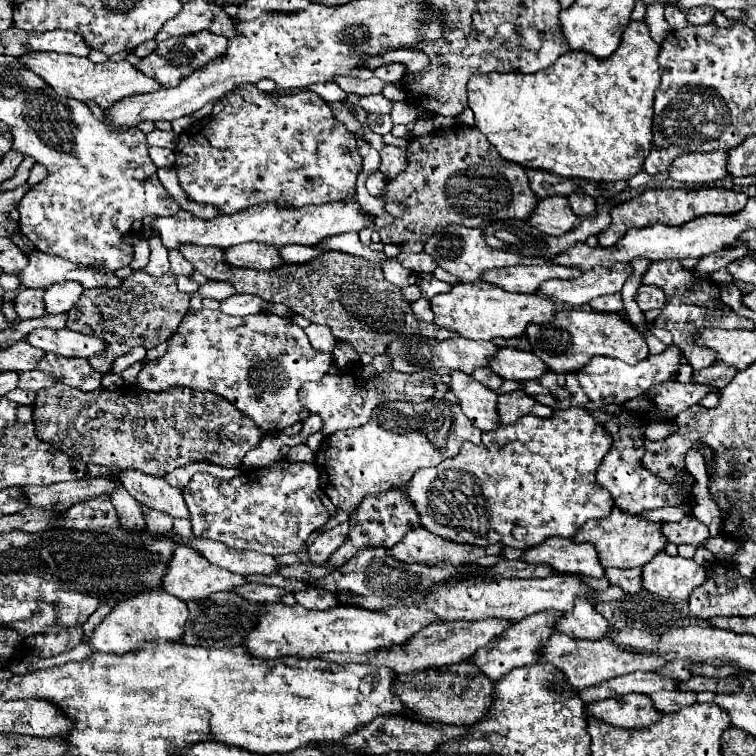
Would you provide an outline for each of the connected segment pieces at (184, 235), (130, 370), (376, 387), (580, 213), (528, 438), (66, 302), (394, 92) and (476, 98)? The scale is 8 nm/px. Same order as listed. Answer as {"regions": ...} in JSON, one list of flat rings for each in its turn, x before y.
{"regions":[[[335,201,335,203,325,203,325,205,305,205,299,209,293,207,277,207,273,203,257,205,247,211,239,211,235,215,225,215,219,213,213,219,199,219,193,213,179,209,177,215,173,217,157,217,153,223,143,225,139,231,131,231,129,239,125,239,129,245,135,245,139,239,151,239,159,237,165,245,165,249,179,249,179,245,191,243,191,245,201,245,201,247,219,247,227,249,237,243,247,243,247,241,257,241,273,247,285,247,285,245,315,245,317,241,347,233,347,231,361,231,365,229,373,217,365,217,365,211,359,209,357,201,351,201,347,205]],[[139,361,139,363,133,363,131,367,127,367,125,371,121,371,119,373,119,377,125,381,125,383,129,383,129,385,133,385,135,381,137,381,137,373,141,371,141,367,143,367,143,363]],[[377,355,369,365,357,365,351,371,343,375,323,375,319,381,305,383,299,391,299,401,305,409,311,413,317,413,323,417,323,431,325,435,331,435,339,429,353,429,361,427,369,421,371,409,379,407,385,401,415,401,421,403,425,399,431,399,435,393,433,379,429,371,421,373,395,373,391,369,391,359,387,355]],[[575,191,567,195,567,201,577,217,591,217,595,213,595,199,591,195,585,195,583,191]],[[569,407,567,411,553,411,553,415,549,419,537,419,535,415,525,415,525,419,519,419,517,423,509,425,509,427,499,427,497,431,487,431,483,433,483,441,481,445,473,445,471,441,465,441,461,451,451,457,441,461,437,467,429,467,429,469,421,469,413,475,413,479,409,481,409,497,415,503,417,511,421,513,421,525,429,531,433,531,435,535,441,535,453,543,461,543,461,545,479,545,479,547,487,547,489,543,503,543,507,547,515,547,515,549,527,549,527,547,535,547,539,543,543,543,547,537,565,537,571,539,581,525,587,519,601,519,605,515,609,515,609,511,613,509,613,499,611,495,597,487,595,483,595,473,599,463,603,461,603,457,609,453,611,449,611,435,605,431,603,425,599,425,587,411,581,411,579,407]],[[77,281,55,283,45,289,45,295,43,295,45,311,47,313,67,313,75,305,75,301,81,297,81,293,83,293,83,287]],[[396,84,385,86,382,90,382,94,393,102,403,101,406,97,405,91,401,89,401,86]],[[631,21,627,25,627,29,623,31,621,37,621,45,619,49,609,57,609,59,597,59,595,55,589,55,585,51,567,51,565,55,561,55,557,59,557,63,553,63,553,67,533,73,533,75,521,75,521,73,485,73,485,75,475,75,473,79,469,79,467,83,467,101,469,107,475,113,475,127,491,141,491,145,495,145,495,149,499,151,499,155,505,161,517,163,525,169,543,169,549,173,557,173,561,177,571,177,571,179,585,179,585,181,603,181,603,183,615,183,615,181,627,181,633,175,637,175,643,167,645,157,651,151,651,125,653,125,653,95,655,89,659,85,659,63,657,63,657,55,659,55,659,45,651,39,649,35,649,27,645,21]]]}

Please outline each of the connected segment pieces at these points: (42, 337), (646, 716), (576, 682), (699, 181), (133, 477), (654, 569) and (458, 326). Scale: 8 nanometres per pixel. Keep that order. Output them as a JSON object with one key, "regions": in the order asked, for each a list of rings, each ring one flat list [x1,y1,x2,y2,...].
{"regions":[[[41,329,41,331,31,331,25,341,33,347,39,347,43,351,51,351,61,357,93,357,99,355,105,349,105,341,93,337,93,335,83,335,71,329]],[[637,693,589,703,585,705,585,717,591,715,597,721,623,729,649,727,649,723,655,723,661,717,661,713,653,707,647,695,637,695]],[[555,631,549,637,549,643,545,643,545,647,541,647,541,663,551,663,551,665,559,667,559,671,565,677,567,687,581,691,585,687,591,687,595,683,601,683,601,681,607,681,607,679,613,679,613,677,619,677,625,673,655,671,661,665,665,665,665,659,661,655,653,655,653,653,633,653,633,651,621,649,607,637,597,639,597,641,575,641,575,639,569,639,565,633]],[[709,151,709,153,679,155,671,163,667,175,685,187,701,187,703,183,725,179,725,177,729,177,727,153]],[[121,469,117,473,117,477,121,479,125,489,139,503,145,503,147,507,151,507,155,511,163,511,163,513,167,513,171,517,185,517,185,519,189,519,189,511,185,507,183,491,171,487,161,477,145,475,145,473,133,471,133,469]],[[659,551,655,559,641,567,641,585,643,589,661,595,665,599,687,599,695,587,707,579,703,565,697,565,693,559,671,557,665,551]],[[457,283,447,293,439,293,431,299,431,311,435,313,433,323,437,327,459,333,465,339,491,341,495,337,517,337,525,333,527,323,547,323,555,315,555,307,549,299,537,293,509,293,489,283]]]}

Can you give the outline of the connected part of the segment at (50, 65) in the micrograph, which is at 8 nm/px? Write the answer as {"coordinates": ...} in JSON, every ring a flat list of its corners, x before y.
{"coordinates":[[31,51,19,57,23,67,29,67,35,75,45,79,47,85,51,85,59,95,73,97,77,101,95,101,101,109,107,109,115,103,115,99,123,99,137,93,151,93,153,89,159,89,161,85,147,75,143,75,139,69,135,69,127,61,107,61,107,63,93,63,87,57,77,55,63,55,63,53,49,53,49,51]]}

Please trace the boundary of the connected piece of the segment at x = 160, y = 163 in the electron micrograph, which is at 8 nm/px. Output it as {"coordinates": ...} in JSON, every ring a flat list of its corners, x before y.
{"coordinates":[[149,147,149,155,157,167,173,167,173,151,161,147]]}

